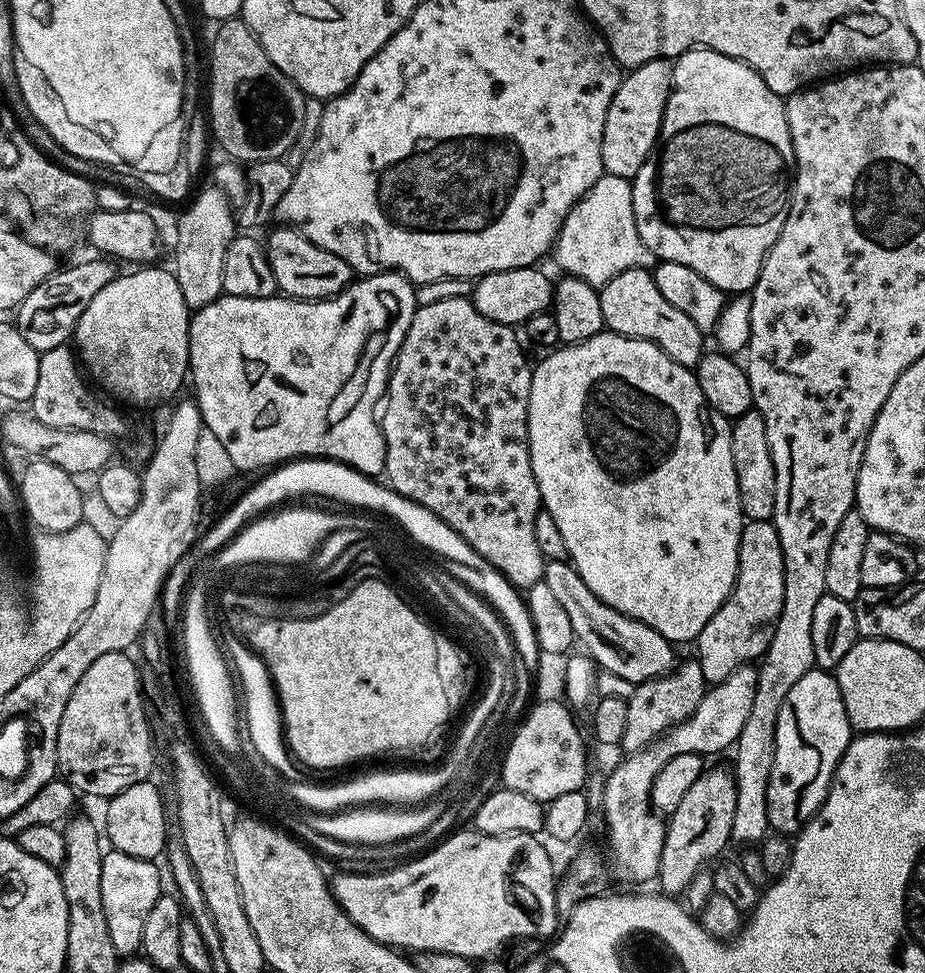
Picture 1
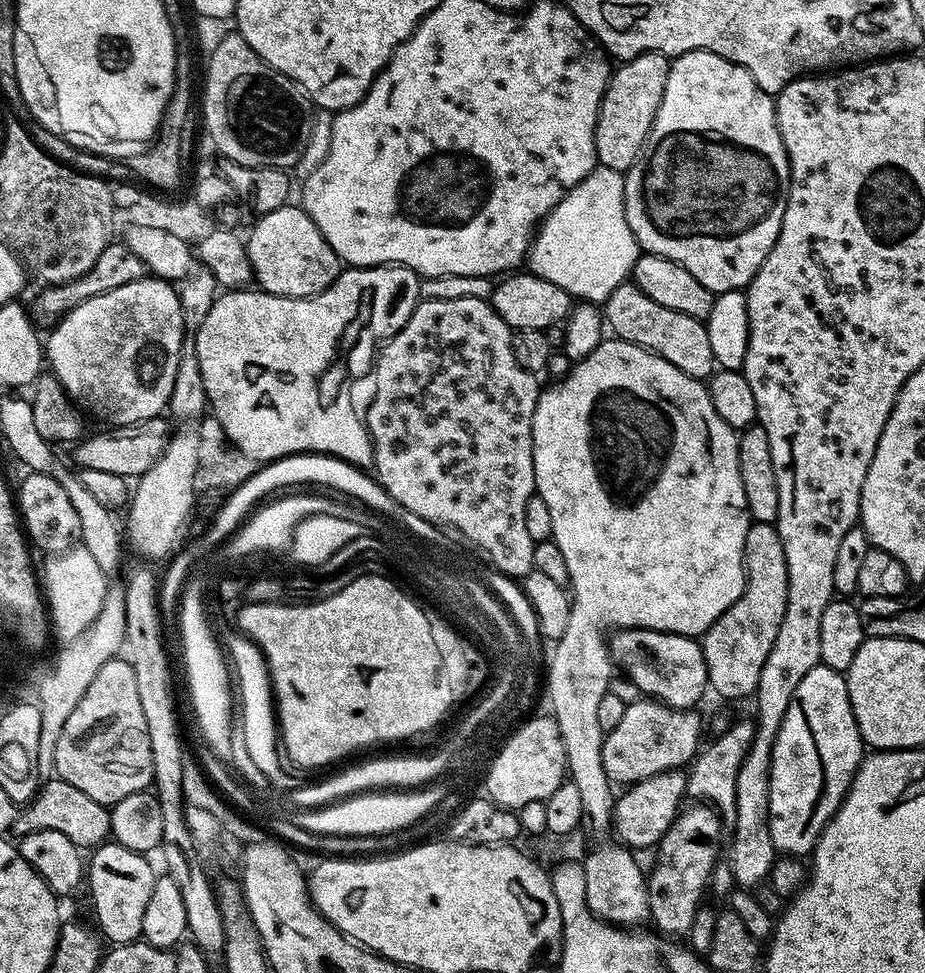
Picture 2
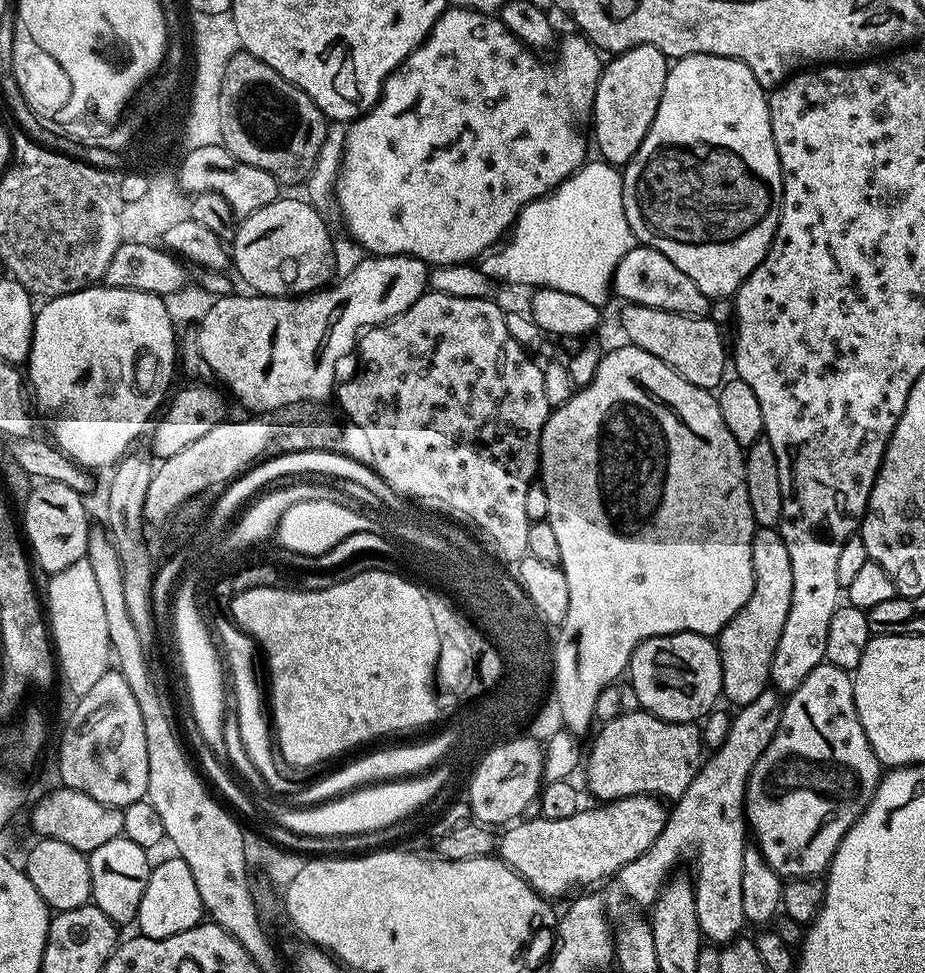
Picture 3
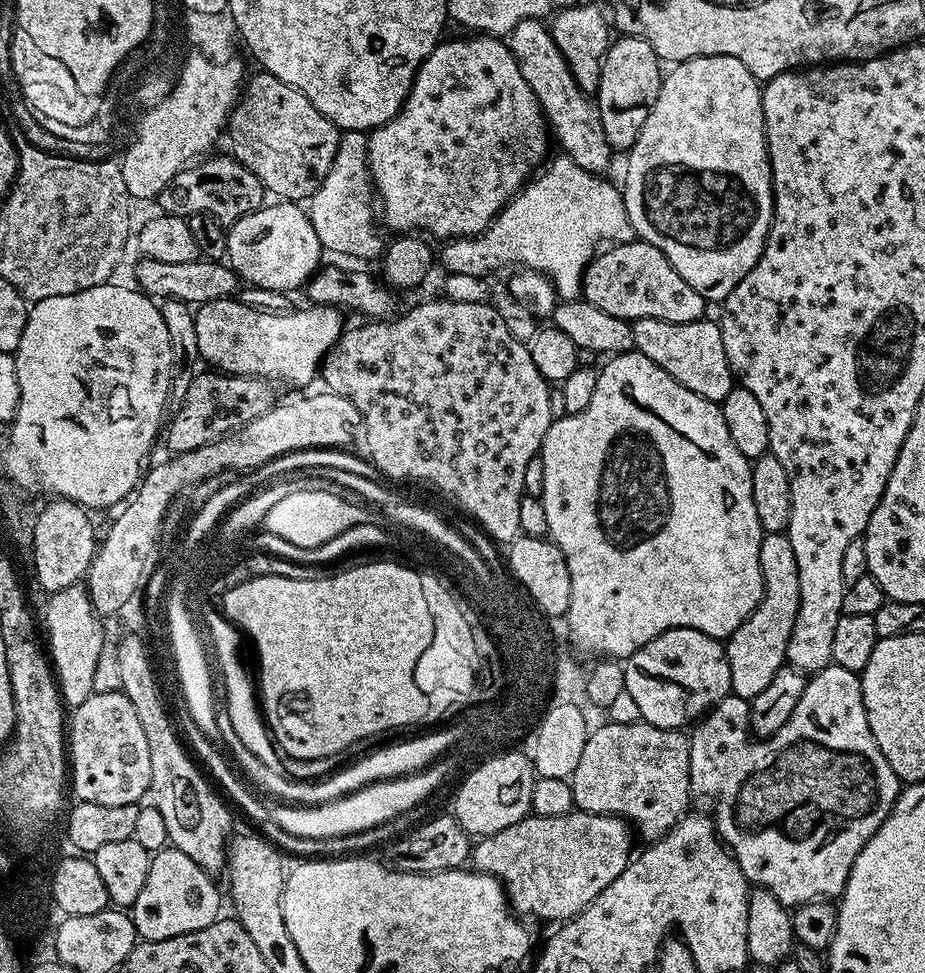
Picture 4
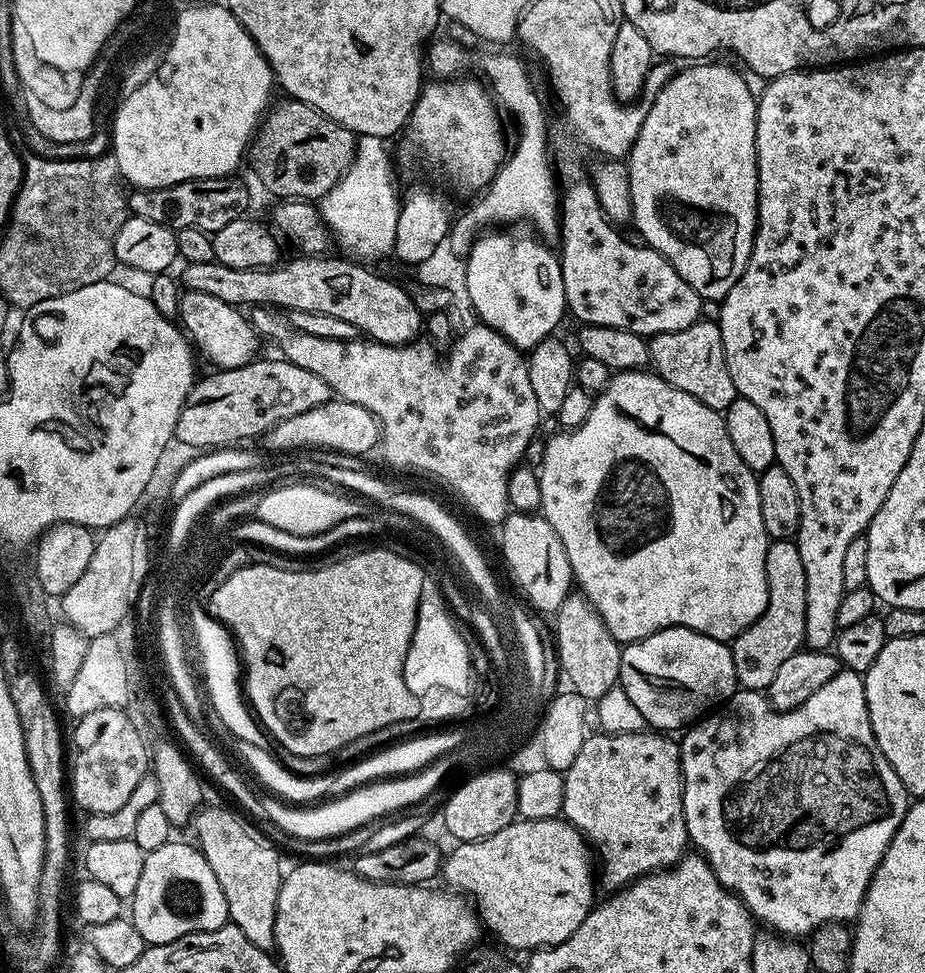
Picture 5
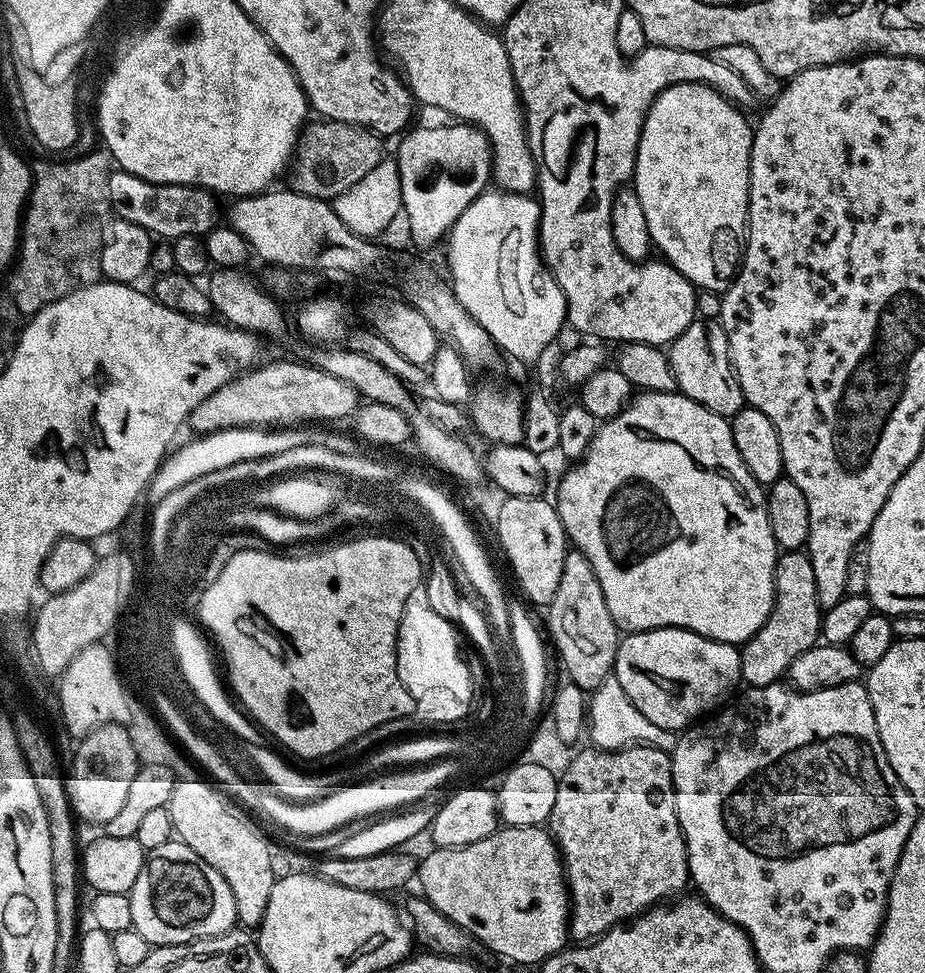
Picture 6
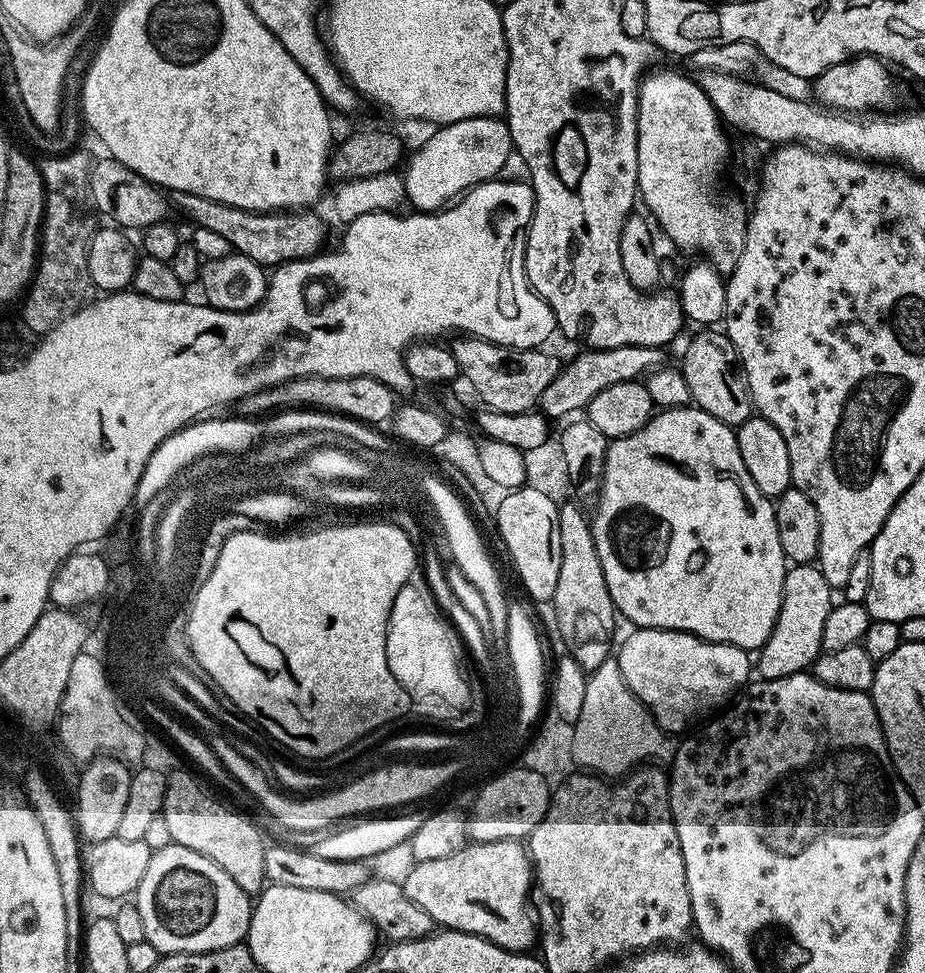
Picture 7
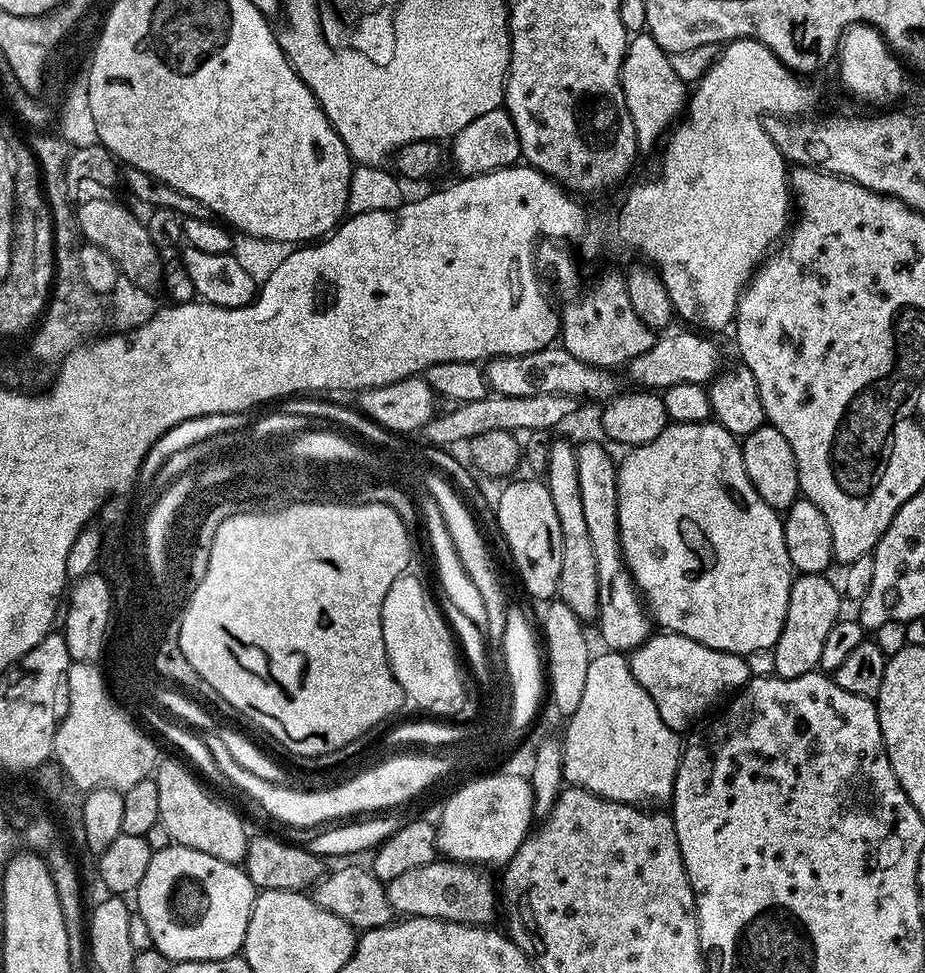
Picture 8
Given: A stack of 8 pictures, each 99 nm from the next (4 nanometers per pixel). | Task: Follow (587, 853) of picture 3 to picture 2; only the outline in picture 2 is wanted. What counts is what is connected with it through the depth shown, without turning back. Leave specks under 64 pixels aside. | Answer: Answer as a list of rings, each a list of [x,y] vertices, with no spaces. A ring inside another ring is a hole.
[[[680,770],[654,774],[650,778],[639,780],[636,784],[627,785],[617,795],[616,809],[612,815],[615,839],[632,850],[648,847],[651,849],[659,845],[666,830],[670,830],[670,826],[680,815],[685,803],[683,800],[686,800],[687,796],[688,778]]]

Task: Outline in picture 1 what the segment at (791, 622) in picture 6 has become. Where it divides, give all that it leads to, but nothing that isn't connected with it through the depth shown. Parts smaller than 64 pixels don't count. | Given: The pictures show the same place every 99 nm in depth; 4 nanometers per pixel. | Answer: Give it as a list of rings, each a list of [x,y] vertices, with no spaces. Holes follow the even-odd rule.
[[[748,520],[738,546],[738,570],[728,600],[702,626],[695,638],[694,659],[702,666],[709,685],[730,678],[744,664],[759,661],[768,651],[782,614],[784,601],[784,555],[778,530],[771,520]]]

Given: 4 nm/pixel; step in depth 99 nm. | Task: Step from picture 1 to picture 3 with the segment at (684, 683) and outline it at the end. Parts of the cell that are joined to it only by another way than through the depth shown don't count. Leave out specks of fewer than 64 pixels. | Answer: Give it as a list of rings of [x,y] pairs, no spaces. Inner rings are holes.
[[[643,710],[638,712],[621,712],[618,718],[613,720],[605,720],[599,725],[600,733],[596,736],[596,741],[592,744],[592,749],[586,752],[586,766],[588,762],[588,788],[597,797],[595,798],[600,802],[607,802],[610,800],[621,800],[627,796],[655,796],[657,798],[675,798],[686,790],[686,786],[690,786],[690,782],[694,782],[694,774],[698,774],[702,763],[702,755],[700,756],[700,732],[696,729],[695,723],[683,724],[682,722],[670,722],[669,720],[663,720],[658,718],[654,714],[645,712]]]

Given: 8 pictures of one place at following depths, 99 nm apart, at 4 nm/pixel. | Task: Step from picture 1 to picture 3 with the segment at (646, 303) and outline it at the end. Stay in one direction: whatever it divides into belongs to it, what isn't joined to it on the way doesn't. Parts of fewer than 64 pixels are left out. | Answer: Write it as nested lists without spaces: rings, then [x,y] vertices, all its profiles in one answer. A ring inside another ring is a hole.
[[[624,304],[621,309],[620,328],[624,331],[623,339],[627,343],[646,350],[646,354],[654,354],[654,358],[662,358],[662,362],[666,362],[666,366],[670,366],[678,374],[682,374],[682,378],[686,378],[686,382],[694,382],[694,386],[716,390],[725,383],[724,367],[727,364],[729,367],[730,352],[729,349],[728,352],[724,349],[724,336],[720,333],[723,332],[721,325],[703,316],[683,316],[666,310],[654,310],[650,306]]]

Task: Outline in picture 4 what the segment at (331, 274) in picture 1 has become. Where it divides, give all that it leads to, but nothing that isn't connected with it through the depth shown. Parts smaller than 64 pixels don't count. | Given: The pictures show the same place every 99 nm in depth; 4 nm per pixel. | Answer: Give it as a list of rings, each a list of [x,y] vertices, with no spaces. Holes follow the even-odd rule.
[[[268,202],[257,212],[251,212],[234,222],[227,229],[228,251],[227,263],[236,271],[237,277],[256,288],[265,288],[268,292],[292,292],[295,288],[303,289],[312,275],[322,267],[322,249],[318,242],[318,234],[314,234],[314,226],[310,222],[307,211],[296,202]]]

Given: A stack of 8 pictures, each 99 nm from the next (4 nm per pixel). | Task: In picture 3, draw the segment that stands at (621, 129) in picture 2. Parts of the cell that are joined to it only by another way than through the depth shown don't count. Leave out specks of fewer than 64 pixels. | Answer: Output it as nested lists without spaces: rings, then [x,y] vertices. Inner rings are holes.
[[[634,46],[630,50],[613,55],[603,65],[600,81],[594,94],[590,124],[596,131],[596,148],[599,159],[605,164],[626,166],[642,146],[654,114],[658,114],[658,102],[662,102],[662,90],[666,90],[666,78],[670,67],[669,57],[654,46]]]

